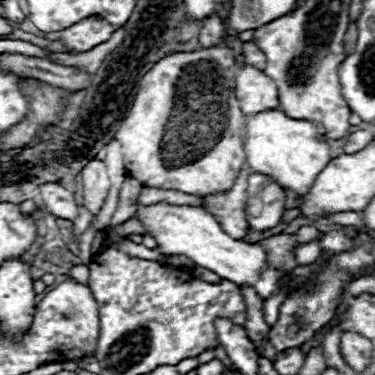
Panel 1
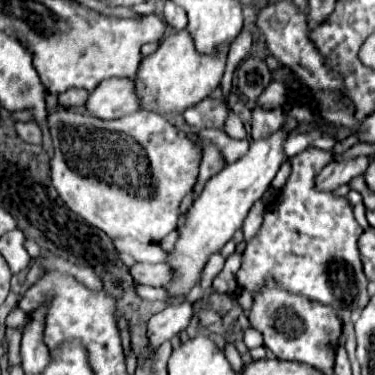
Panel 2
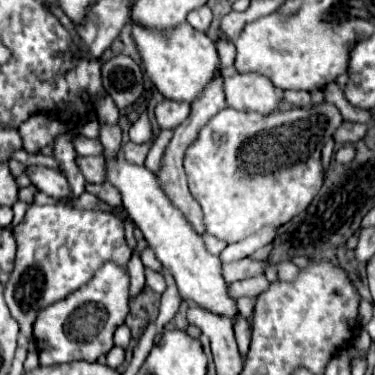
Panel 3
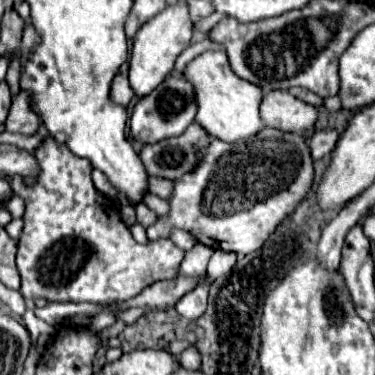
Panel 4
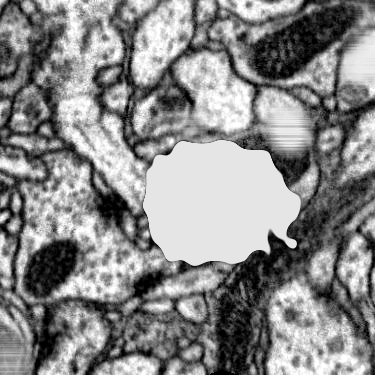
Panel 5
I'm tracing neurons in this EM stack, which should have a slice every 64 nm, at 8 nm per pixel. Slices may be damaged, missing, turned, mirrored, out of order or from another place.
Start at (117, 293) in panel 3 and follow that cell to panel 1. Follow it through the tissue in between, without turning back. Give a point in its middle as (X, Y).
(66, 324)

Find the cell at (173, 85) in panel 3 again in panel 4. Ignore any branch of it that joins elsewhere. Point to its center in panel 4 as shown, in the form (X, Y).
(229, 109)

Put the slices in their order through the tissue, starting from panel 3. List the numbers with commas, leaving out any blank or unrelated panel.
3, 2, 1, 5, 4

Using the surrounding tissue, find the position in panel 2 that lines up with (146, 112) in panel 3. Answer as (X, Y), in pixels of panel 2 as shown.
(228, 112)

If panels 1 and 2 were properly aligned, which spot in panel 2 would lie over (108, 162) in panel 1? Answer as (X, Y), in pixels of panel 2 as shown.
(147, 260)

